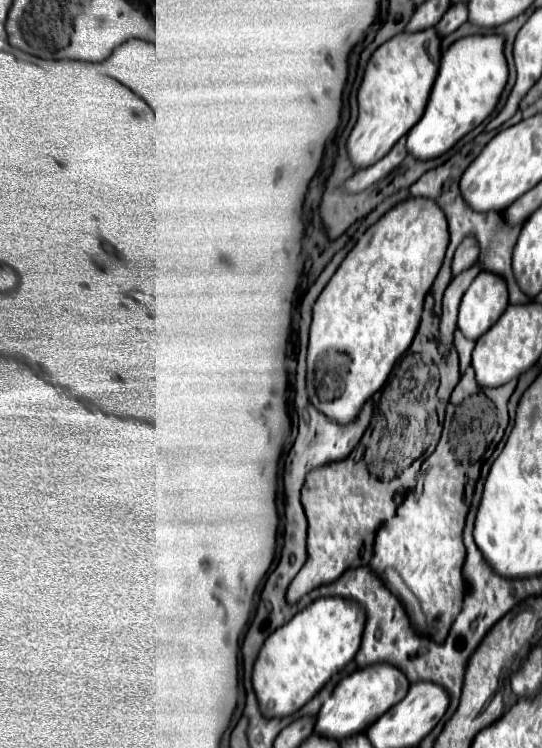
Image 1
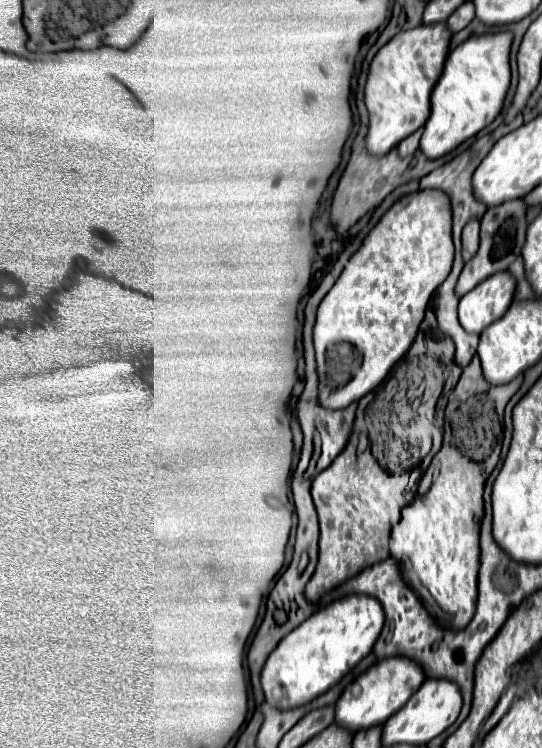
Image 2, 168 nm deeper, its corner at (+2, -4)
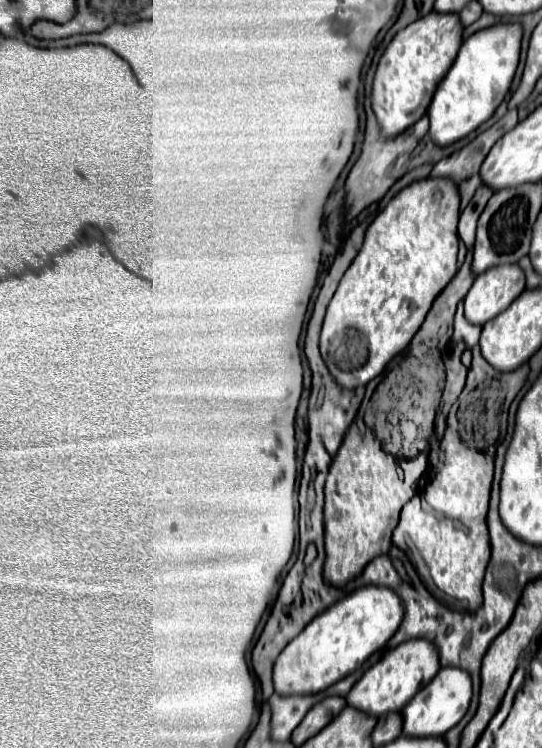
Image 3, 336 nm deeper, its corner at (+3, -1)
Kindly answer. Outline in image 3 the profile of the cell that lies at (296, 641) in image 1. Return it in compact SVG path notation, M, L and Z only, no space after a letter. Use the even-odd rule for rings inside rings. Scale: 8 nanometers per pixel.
M360 587L352 595L344 597L342 601L336 601L332 607L328 607L324 613L316 615L306 629L298 637L294 637L278 655L278 661L274 663L274 691L282 695L312 695L320 693L322 689L328 689L342 677L350 675L356 667L360 667L374 651L382 649L386 641L394 635L402 621L402 603L400 599L386 587Z

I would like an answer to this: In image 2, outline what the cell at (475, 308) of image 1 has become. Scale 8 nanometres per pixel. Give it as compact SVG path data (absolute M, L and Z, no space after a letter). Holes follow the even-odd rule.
M511 272L489 276L459 302L459 322L467 332L481 334L489 324L499 320L513 302L517 280Z

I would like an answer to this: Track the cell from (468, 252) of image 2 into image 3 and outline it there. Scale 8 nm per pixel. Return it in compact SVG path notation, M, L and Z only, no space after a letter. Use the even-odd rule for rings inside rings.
M428 177L404 187L384 207L384 211L372 221L372 225L366 229L366 239L362 249L358 251L350 269L346 269L332 301L328 303L326 317L322 323L322 333L320 333L322 359L326 361L334 381L338 381L342 389L356 389L366 385L368 381L372 381L384 371L384 367L392 357L401 354L409 346L414 333L420 329L434 297L456 275L456 255L458 255L456 225L466 249L472 249L476 221L486 201L490 199L490 195L492 195L492 189L482 185L460 215L460 195L456 185L450 179ZM458 215L460 215L460 223L458 223ZM352 333L358 333L356 335L358 341L348 343L348 337L354 337Z

